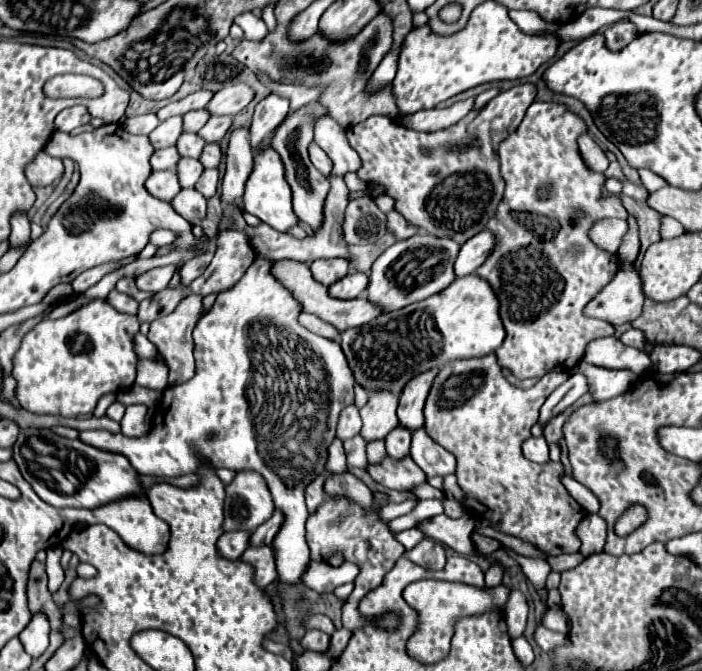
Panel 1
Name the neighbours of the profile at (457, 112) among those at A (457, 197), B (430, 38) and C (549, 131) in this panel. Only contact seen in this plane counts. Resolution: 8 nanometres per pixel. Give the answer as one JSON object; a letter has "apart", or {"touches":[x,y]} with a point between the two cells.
{"A":{"touches":[432,131]},"B":{"touches":[420,110]},"C":"apart"}

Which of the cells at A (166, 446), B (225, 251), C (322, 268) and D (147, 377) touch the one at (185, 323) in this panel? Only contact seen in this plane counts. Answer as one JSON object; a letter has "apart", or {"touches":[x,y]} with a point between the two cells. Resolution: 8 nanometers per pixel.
{"A":{"touches":[192,354]},"B":{"touches":[196,293]},"C":"apart","D":{"touches":[167,366]}}

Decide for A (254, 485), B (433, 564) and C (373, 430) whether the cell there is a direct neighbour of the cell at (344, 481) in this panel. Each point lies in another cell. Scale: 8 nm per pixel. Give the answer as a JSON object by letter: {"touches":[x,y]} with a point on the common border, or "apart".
{"A":"apart","B":"apart","C":"apart"}

